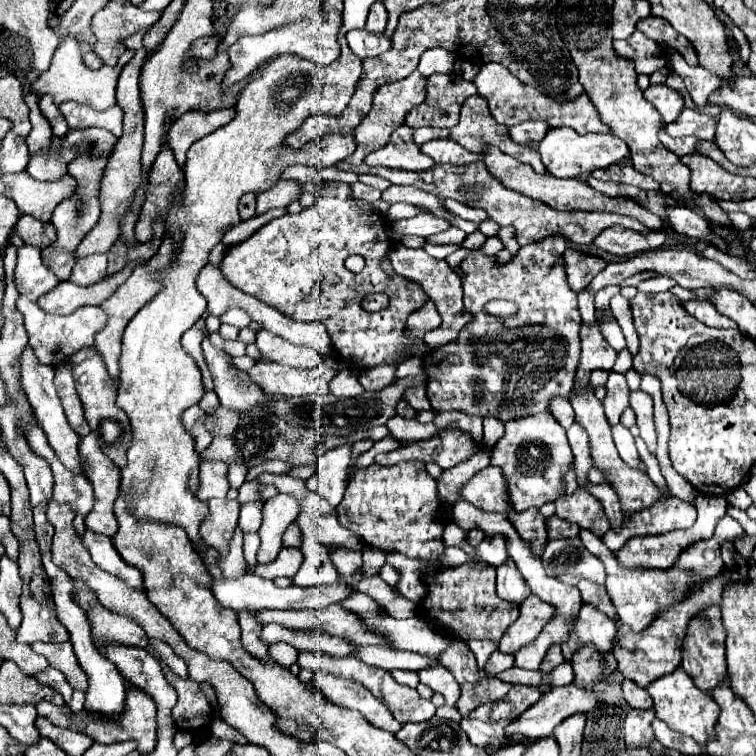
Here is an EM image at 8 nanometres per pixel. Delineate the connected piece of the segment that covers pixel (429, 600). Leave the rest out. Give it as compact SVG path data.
M474 561L458 567L438 565L434 571L424 573L424 579L426 597L420 603L420 611L426 613L428 619L438 621L448 635L454 635L454 639L490 639L498 643L518 617L516 603L508 603L496 597L496 570L491 565Z

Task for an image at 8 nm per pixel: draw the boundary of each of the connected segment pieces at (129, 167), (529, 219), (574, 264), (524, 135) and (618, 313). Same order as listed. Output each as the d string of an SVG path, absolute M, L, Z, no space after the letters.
M140 29L138 33L130 35L124 45L126 49L134 51L134 57L130 59L130 63L126 63L126 67L120 73L118 79L118 89L116 89L116 103L120 105L120 109L124 111L124 135L116 141L114 151L108 159L104 177L102 177L102 185L100 185L100 205L102 205L102 213L98 219L98 225L92 229L92 233L88 233L88 237L84 237L82 245L76 249L76 257L86 257L92 253L108 253L108 249L116 243L118 235L120 235L120 219L124 217L124 213L128 211L128 203L132 201L134 191L138 189L138 185L142 183L142 171L140 171L140 153L142 153L142 139L144 139L144 111L140 105L140 91L138 91L138 77L140 77L140 67L146 61L148 51L142 45L144 35L148 33L148 29Z
M482 161L470 163L470 165L434 165L428 171L420 171L420 189L436 193L438 197L452 197L468 207L480 207L488 213L490 219L494 219L498 225L512 225L516 229L516 241L520 245L528 245L534 241L540 241L548 235L564 235L568 241L572 241L574 245L590 245L596 237L596 233L600 233L602 229L606 229L608 225L622 225L628 229L638 231L640 235L648 235L650 229L644 227L640 221L624 217L624 215L616 215L616 213L584 213L584 211L556 211L544 203L536 203L530 197L518 195L514 191L508 191L500 185L500 181L496 181L484 167Z
M566 249L564 265L566 265L570 289L580 291L596 277L596 273L600 273L606 267L606 261L602 257L596 257L578 249Z
M528 121L528 123L518 123L510 127L510 137L516 143L522 143L522 145L530 143L532 147L536 147L544 139L546 131L548 131L548 125L544 121Z
M616 295L612 301L610 301L610 309L612 309L612 315L616 319L616 323L620 325L624 337L626 337L626 347L630 349L632 355L638 353L638 333L634 329L634 323L632 323L632 309L630 309L630 301L624 299L622 295Z

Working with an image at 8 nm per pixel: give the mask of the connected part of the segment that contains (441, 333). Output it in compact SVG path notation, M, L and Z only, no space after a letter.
M396 249L390 253L390 263L398 275L418 281L424 287L424 291L428 293L428 297L434 301L438 313L442 315L442 325L438 329L426 333L424 341L430 347L440 347L440 345L456 341L458 331L470 321L470 317L468 317L468 313L462 313L462 279L454 273L454 269L450 269L446 261L430 257L424 249L408 249L408 257L402 257Z

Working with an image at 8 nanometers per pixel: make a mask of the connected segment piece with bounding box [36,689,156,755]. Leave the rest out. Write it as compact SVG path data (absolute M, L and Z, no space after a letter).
M128 689L126 693L126 709L122 715L114 717L98 717L92 715L88 711L80 711L80 713L72 713L66 705L64 707L56 707L54 703L46 703L40 701L36 703L36 711L40 717L46 717L48 721L52 721L58 727L66 727L72 731L82 731L84 735L92 737L96 743L122 743L122 741L136 741L138 743L138 751L140 755L152 753L152 749L156 747L156 703L144 693L144 691L136 691L136 689Z

